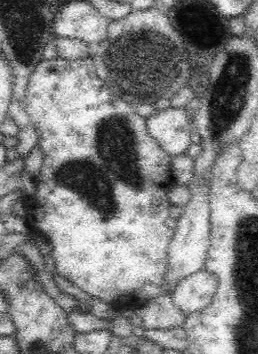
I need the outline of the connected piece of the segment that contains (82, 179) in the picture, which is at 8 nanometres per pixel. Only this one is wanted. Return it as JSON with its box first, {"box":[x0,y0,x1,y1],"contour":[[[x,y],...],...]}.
{"box":[25,57,177,316],"contour":[[[56,57],[52,58],[52,60],[40,59],[40,62],[36,63],[36,66],[33,68],[32,74],[29,74],[27,89],[26,89],[27,101],[25,102],[26,110],[29,116],[30,126],[36,130],[36,134],[38,134],[38,144],[36,144],[36,148],[40,150],[41,156],[41,166],[38,168],[38,173],[34,174],[32,177],[34,186],[36,186],[36,190],[34,190],[34,194],[32,194],[32,198],[27,202],[25,201],[26,207],[26,218],[30,222],[30,225],[35,233],[42,233],[52,246],[52,258],[54,259],[54,265],[56,266],[56,271],[58,271],[58,275],[60,277],[66,279],[70,284],[80,288],[88,294],[88,296],[92,296],[92,298],[98,298],[98,300],[102,300],[102,302],[110,303],[111,307],[108,312],[110,316],[115,316],[117,313],[122,313],[125,310],[136,310],[136,308],[140,308],[142,304],[144,304],[144,299],[152,298],[157,294],[164,293],[169,286],[169,257],[168,257],[168,248],[171,244],[172,238],[174,237],[176,228],[177,228],[177,220],[174,220],[172,216],[170,216],[170,208],[172,204],[168,198],[168,190],[170,187],[174,185],[172,177],[170,175],[170,164],[172,164],[172,155],[168,154],[159,144],[158,141],[149,134],[147,129],[147,118],[144,116],[140,116],[140,114],[136,113],[135,105],[125,101],[123,98],[118,97],[110,90],[110,87],[98,77],[96,72],[96,65],[94,59],[92,57],[84,57],[79,59],[67,59],[64,57]]]}

